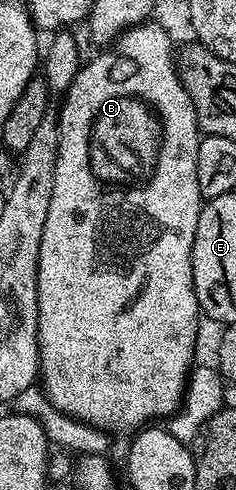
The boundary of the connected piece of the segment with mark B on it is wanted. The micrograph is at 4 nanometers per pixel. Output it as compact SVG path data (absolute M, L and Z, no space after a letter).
M138 26L131 27L125 31L114 43L116 51L112 49L101 50L97 59L92 59L81 66L74 81L68 86L63 96L64 108L58 111L58 122L60 125L60 148L58 149L58 161L54 169L54 189L50 197L50 209L46 213L46 225L42 229L42 245L38 251L38 277L36 278L36 300L38 301L38 341L40 342L40 369L39 378L44 379L43 394L51 401L54 407L73 419L80 419L83 423L89 423L91 427L98 427L102 431L115 433L115 431L128 431L143 428L153 421L160 421L163 415L172 417L180 410L186 399L186 388L189 386L189 374L193 370L192 358L196 355L196 322L202 319L200 302L194 289L194 277L192 276L192 250L194 249L194 233L198 229L198 217L202 206L202 196L198 189L198 145L202 138L200 124L196 121L196 110L190 101L188 91L180 83L178 74L175 73L172 63L169 62L168 39L160 35L160 31L141 31Z

